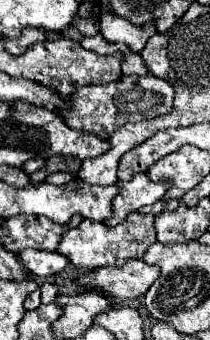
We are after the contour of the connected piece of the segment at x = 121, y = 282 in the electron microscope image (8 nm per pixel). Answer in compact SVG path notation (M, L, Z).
M126 260L124 266L106 266L98 268L92 274L80 276L78 284L92 286L92 288L102 288L108 294L114 296L116 302L130 300L142 296L152 280L160 276L160 268L146 264L144 260Z

